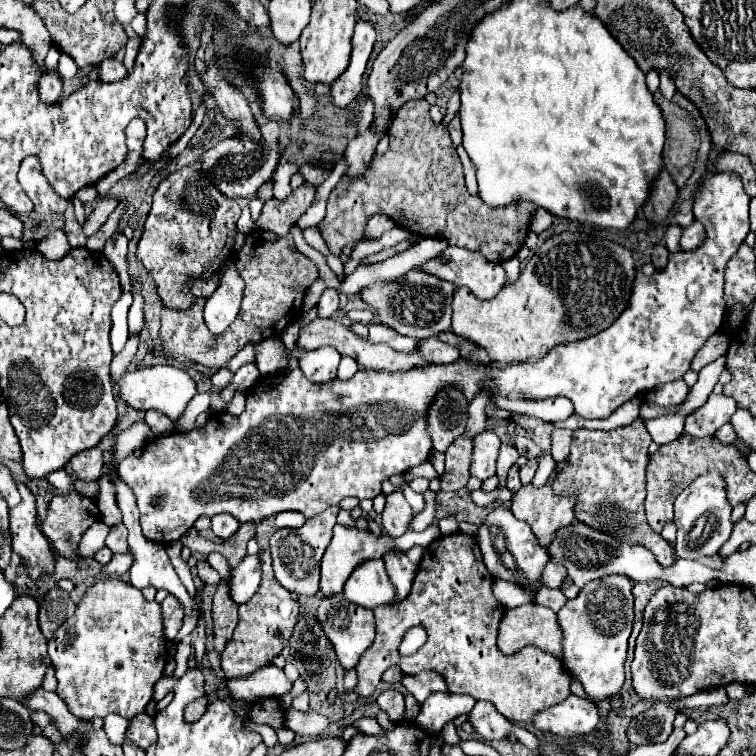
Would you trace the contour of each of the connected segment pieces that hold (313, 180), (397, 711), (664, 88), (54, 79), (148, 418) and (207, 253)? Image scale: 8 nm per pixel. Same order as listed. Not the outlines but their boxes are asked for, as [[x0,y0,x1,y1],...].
[[299,164,325,186],[377,688,405,722],[659,72,675,98],[39,70,63,102],[145,410,175,436],[137,166,239,312]]

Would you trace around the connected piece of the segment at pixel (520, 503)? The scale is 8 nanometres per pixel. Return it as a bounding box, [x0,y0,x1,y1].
[511,482,573,546]

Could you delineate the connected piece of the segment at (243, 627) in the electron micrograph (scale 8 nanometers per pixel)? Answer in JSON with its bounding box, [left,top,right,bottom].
[221,550,299,678]

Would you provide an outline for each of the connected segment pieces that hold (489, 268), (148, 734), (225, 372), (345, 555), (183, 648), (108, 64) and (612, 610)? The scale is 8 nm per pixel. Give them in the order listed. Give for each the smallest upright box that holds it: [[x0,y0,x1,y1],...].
[[415,246,505,300],[127,714,157,748],[210,368,233,390],[321,524,441,596],[172,635,191,679],[99,58,127,82],[557,576,633,702]]

